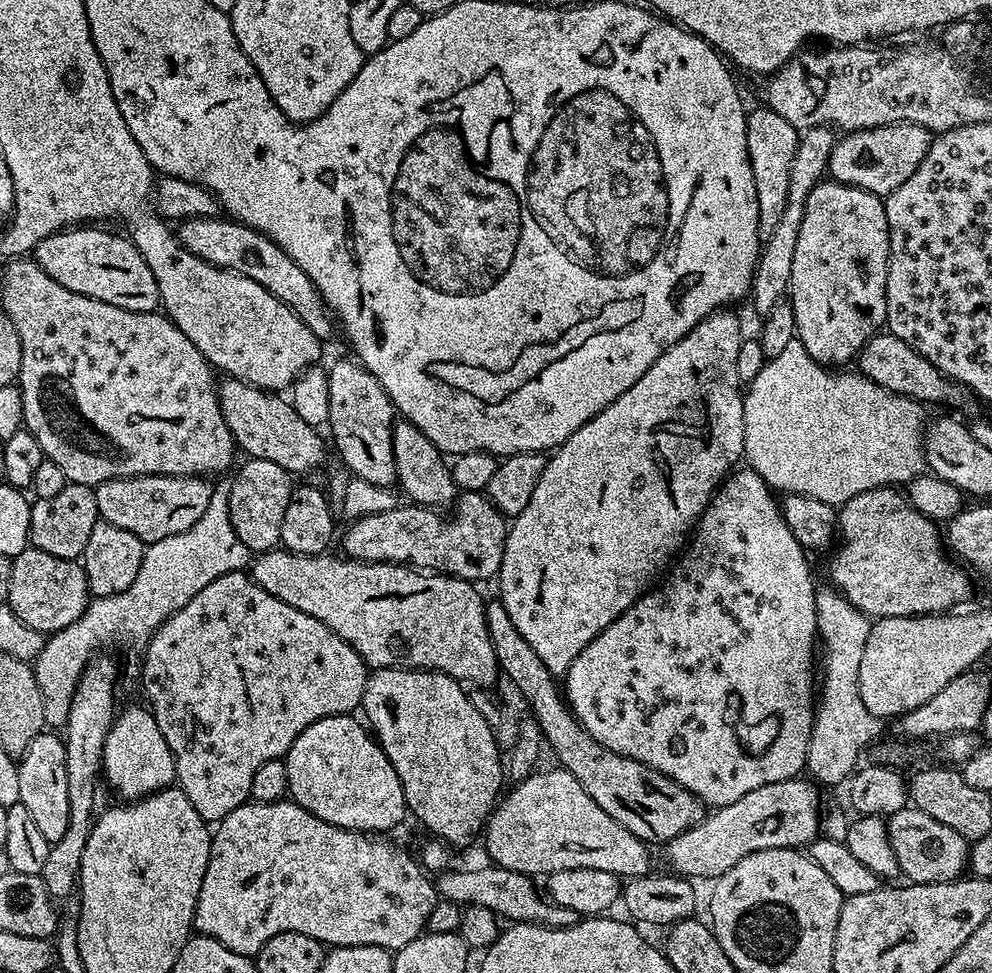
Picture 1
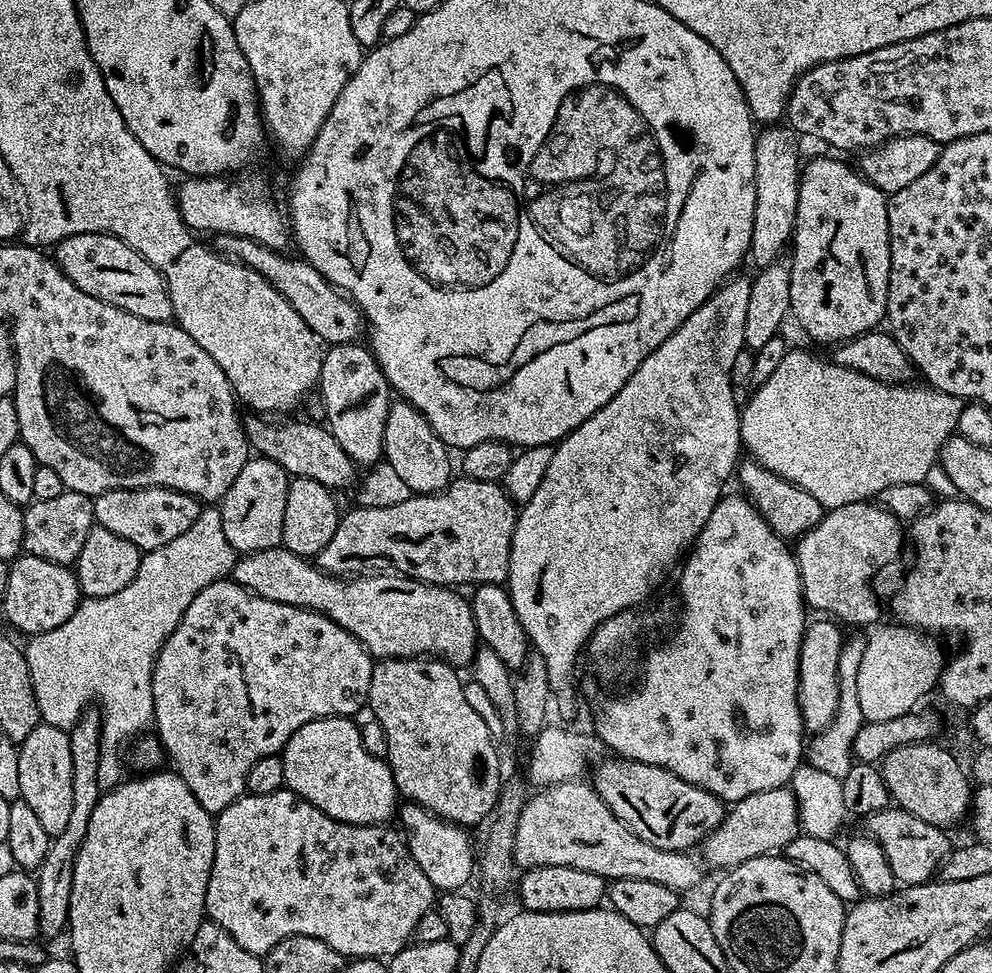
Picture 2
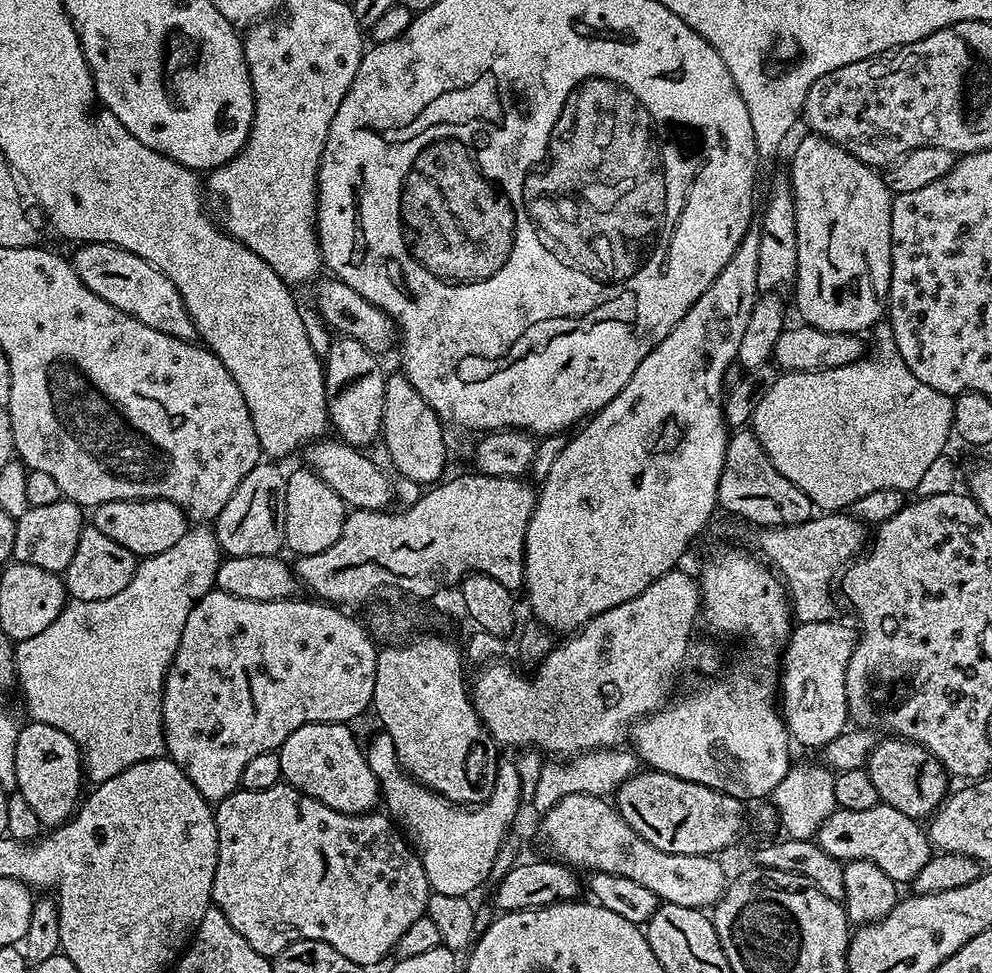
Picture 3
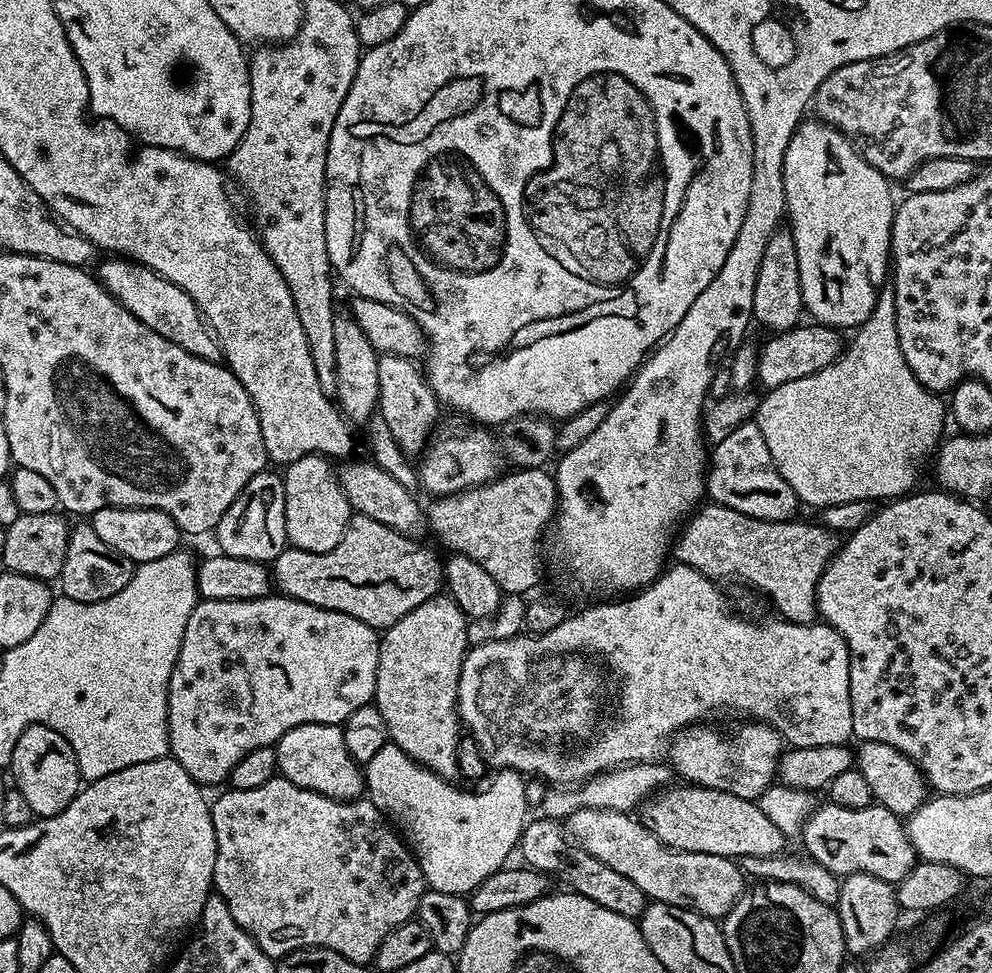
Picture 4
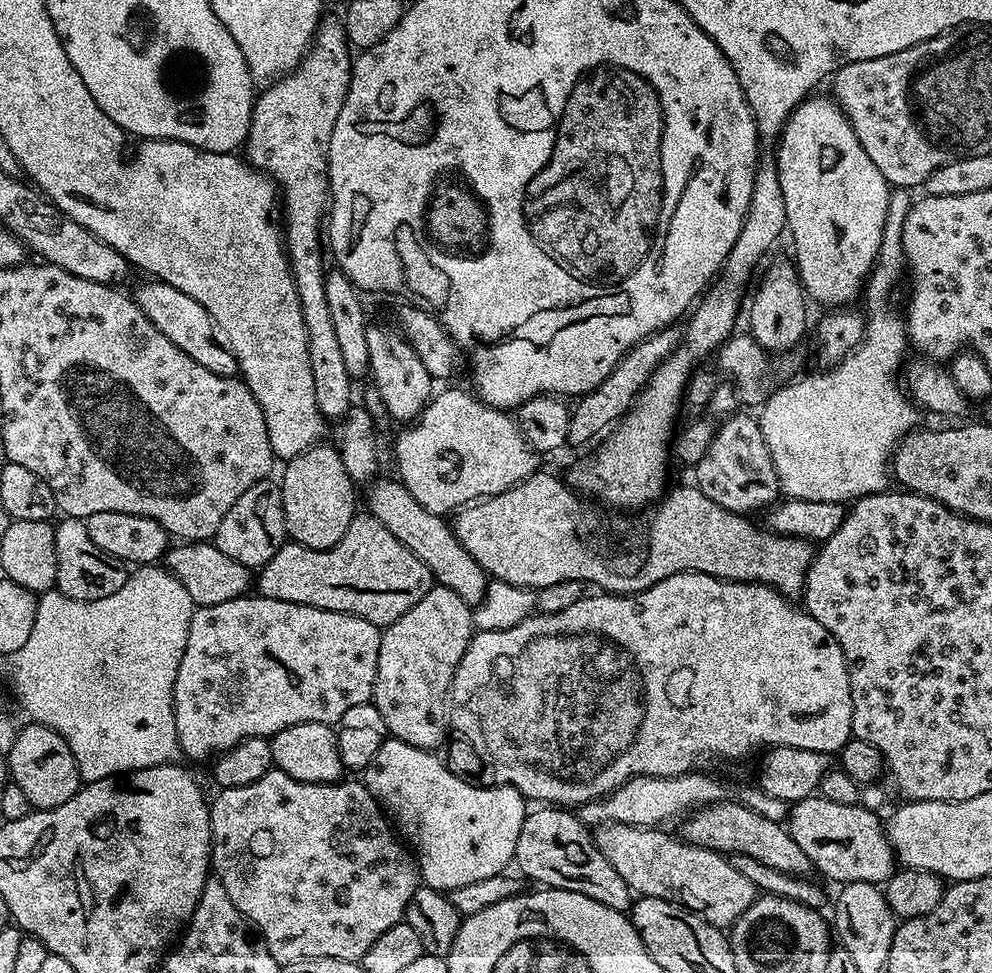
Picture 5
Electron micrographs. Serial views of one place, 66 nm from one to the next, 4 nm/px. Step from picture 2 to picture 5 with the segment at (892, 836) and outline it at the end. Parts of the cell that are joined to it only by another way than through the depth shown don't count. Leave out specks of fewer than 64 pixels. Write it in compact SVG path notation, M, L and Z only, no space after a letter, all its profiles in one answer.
M813 794L791 805L786 827L794 842L802 846L806 858L810 858L813 869L825 876L825 881L837 880L840 886L850 882L883 886L898 871L898 861L888 840L885 821L876 815L873 809L860 804L838 806L838 802Z

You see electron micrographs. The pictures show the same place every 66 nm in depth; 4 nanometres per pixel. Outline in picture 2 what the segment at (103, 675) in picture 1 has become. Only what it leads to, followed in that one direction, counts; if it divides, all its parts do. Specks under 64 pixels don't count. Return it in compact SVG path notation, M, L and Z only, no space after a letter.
M86 710L78 722L68 732L70 738L70 762L74 768L74 810L70 810L70 822L62 834L51 837L46 858L42 858L38 875L38 926L39 935L45 941L55 936L63 937L68 926L70 910L70 890L74 886L74 866L86 838L86 826L90 826L90 814L98 806L102 790L98 786L98 762L100 761L100 714L96 710Z

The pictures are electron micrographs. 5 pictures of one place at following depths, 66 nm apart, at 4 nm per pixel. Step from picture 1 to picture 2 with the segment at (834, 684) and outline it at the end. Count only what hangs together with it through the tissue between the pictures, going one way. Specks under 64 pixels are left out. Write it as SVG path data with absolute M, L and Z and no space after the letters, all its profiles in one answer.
M858 636L845 639L844 649L838 658L838 686L840 697L838 698L838 710L834 718L825 726L821 732L815 733L806 744L806 763L814 766L814 770L822 770L833 778L843 780L844 775L852 769L854 757L852 754L852 743L858 738L858 730L866 723L862 709L858 706L857 675L858 666L861 665L865 637Z

